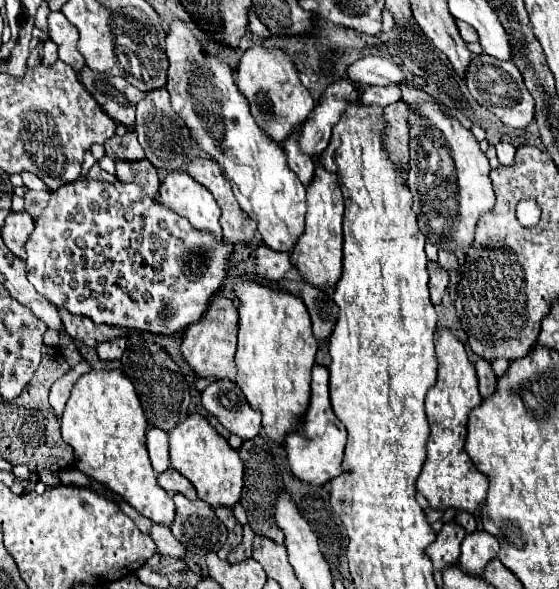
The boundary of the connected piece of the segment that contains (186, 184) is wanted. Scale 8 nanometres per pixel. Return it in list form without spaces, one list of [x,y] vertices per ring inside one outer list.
[[[172,171],[160,185],[158,201],[186,217],[192,227],[212,233],[218,241],[222,241],[220,227],[220,207],[214,195],[196,183],[186,171]]]

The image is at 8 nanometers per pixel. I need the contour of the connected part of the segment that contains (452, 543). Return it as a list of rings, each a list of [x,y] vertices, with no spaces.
[[[450,521],[438,533],[438,539],[428,547],[428,557],[434,563],[434,569],[442,571],[446,565],[456,563],[460,557],[460,543],[466,531],[456,521]]]

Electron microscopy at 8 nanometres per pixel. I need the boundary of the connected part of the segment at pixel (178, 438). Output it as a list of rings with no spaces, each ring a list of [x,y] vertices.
[[[198,413],[188,415],[184,421],[180,421],[174,429],[168,431],[170,439],[170,465],[182,473],[194,487],[202,501],[206,501],[212,507],[232,507],[236,501],[240,501],[242,493],[242,459],[236,449],[228,445],[228,441],[210,425],[210,421]]]

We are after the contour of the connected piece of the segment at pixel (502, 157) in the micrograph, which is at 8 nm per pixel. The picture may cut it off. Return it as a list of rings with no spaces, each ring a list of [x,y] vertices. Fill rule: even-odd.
[[[498,143],[496,151],[498,151],[498,161],[502,165],[512,165],[514,163],[514,155],[516,155],[516,147],[514,145],[510,145],[510,143]]]

